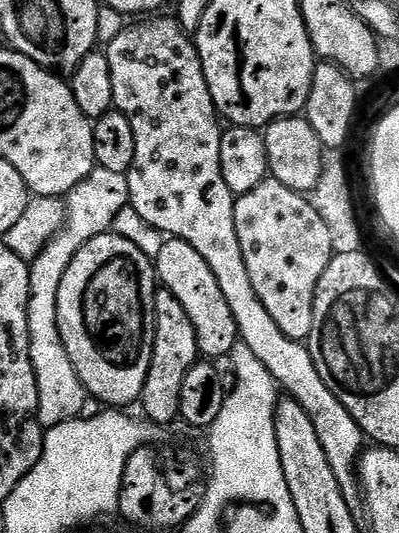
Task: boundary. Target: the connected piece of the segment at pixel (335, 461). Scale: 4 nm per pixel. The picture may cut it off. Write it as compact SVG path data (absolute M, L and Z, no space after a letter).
M145 17L140 21L133 21L130 27L125 27L113 40L109 43L107 54L109 56L109 64L111 65L111 89L113 90L113 105L118 111L122 111L127 117L127 121L131 121L131 133L135 133L135 161L131 165L128 173L130 185L130 199L128 206L133 207L139 216L143 217L149 225L155 230L160 231L165 237L174 239L182 239L187 241L187 245L191 245L191 249L195 249L195 253L199 253L199 257L203 257L203 261L207 261L207 265L211 265L211 273L215 273L215 277L219 281L219 289L223 289L223 297L227 301L227 305L231 308L231 317L235 317L235 325L240 342L243 342L251 349L251 353L255 353L255 357L259 357L259 361L263 361L263 365L267 365L267 373L271 373L271 377L277 382L278 388L288 398L293 399L299 405L303 405L303 413L307 413L307 417L311 417L311 425L315 425L315 434L319 437L319 445L323 445L323 453L327 453L327 462L331 464L331 470L335 473L335 481L339 481L339 489L343 489L343 501L347 501L347 509L351 509L351 513L361 517L366 514L367 508L363 498L361 489L361 480L359 478L359 460L363 454L363 448L366 446L367 440L363 432L359 429L359 425L355 421L355 417L351 417L351 413L347 413L347 409L343 405L343 401L339 401L339 397L335 397L335 393L331 393L331 389L327 389L323 377L319 377L319 369L315 369L315 361L311 357L308 346L300 339L292 339L287 337L287 333L283 333L283 329L279 329L279 325L275 325L271 313L267 313L267 309L263 309L263 301L259 301L259 297L255 293L255 285L251 285L251 276L247 274L247 264L243 261L243 249L239 249L239 237L235 233L235 209L233 204L235 197L231 193L231 189L227 189L227 181L223 181L223 173L219 165L219 145L223 132L219 129L217 106L213 103L211 93L207 89L207 81L203 73L203 65L201 58L197 52L196 42L181 28L176 18L157 19L161 17Z

